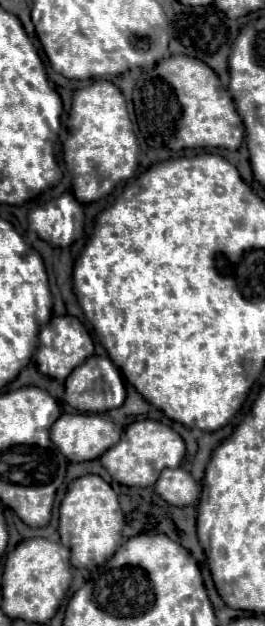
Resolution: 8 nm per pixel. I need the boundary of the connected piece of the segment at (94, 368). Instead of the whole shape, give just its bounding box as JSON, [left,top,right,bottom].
[65,357,125,413]

